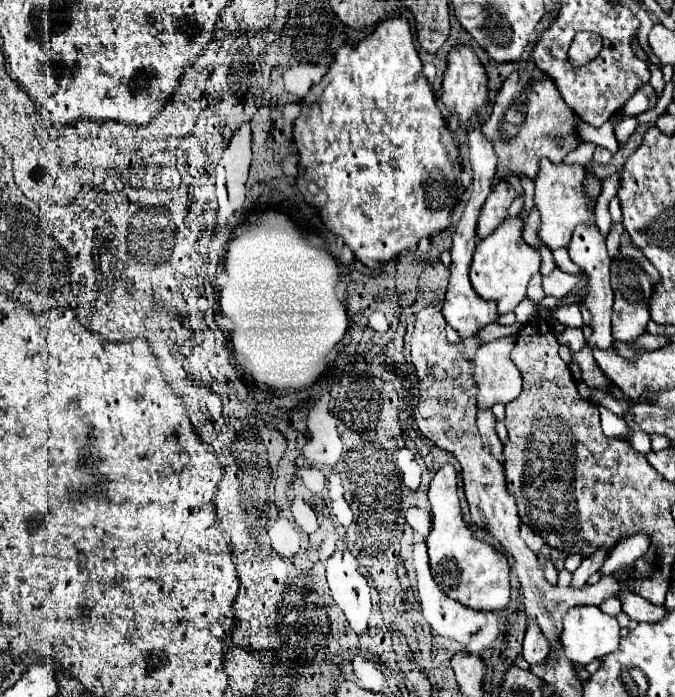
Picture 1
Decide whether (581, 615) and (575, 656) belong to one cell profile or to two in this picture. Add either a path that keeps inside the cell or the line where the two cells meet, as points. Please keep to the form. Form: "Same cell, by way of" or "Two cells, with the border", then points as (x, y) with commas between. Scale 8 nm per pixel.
Same cell, by way of (587, 633)

